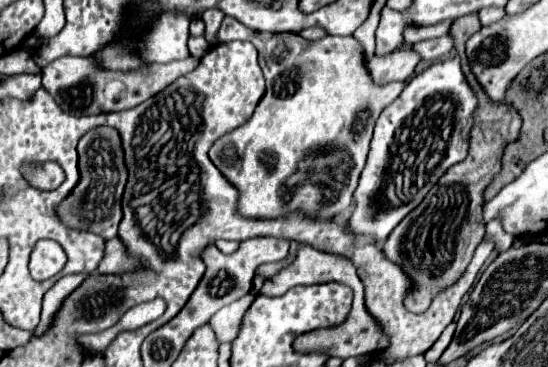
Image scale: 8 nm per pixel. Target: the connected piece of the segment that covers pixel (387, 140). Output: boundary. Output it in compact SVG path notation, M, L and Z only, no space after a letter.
M450 58L438 64L428 66L424 72L416 74L404 88L404 92L380 114L374 136L370 142L370 152L366 158L366 166L360 174L354 202L356 208L348 220L348 228L356 232L356 236L372 236L374 242L384 244L390 232L400 224L400 220L414 210L428 190L438 182L438 178L456 162L464 160L468 154L468 132L472 128L472 112L476 108L476 96L470 90L462 70L460 60Z

